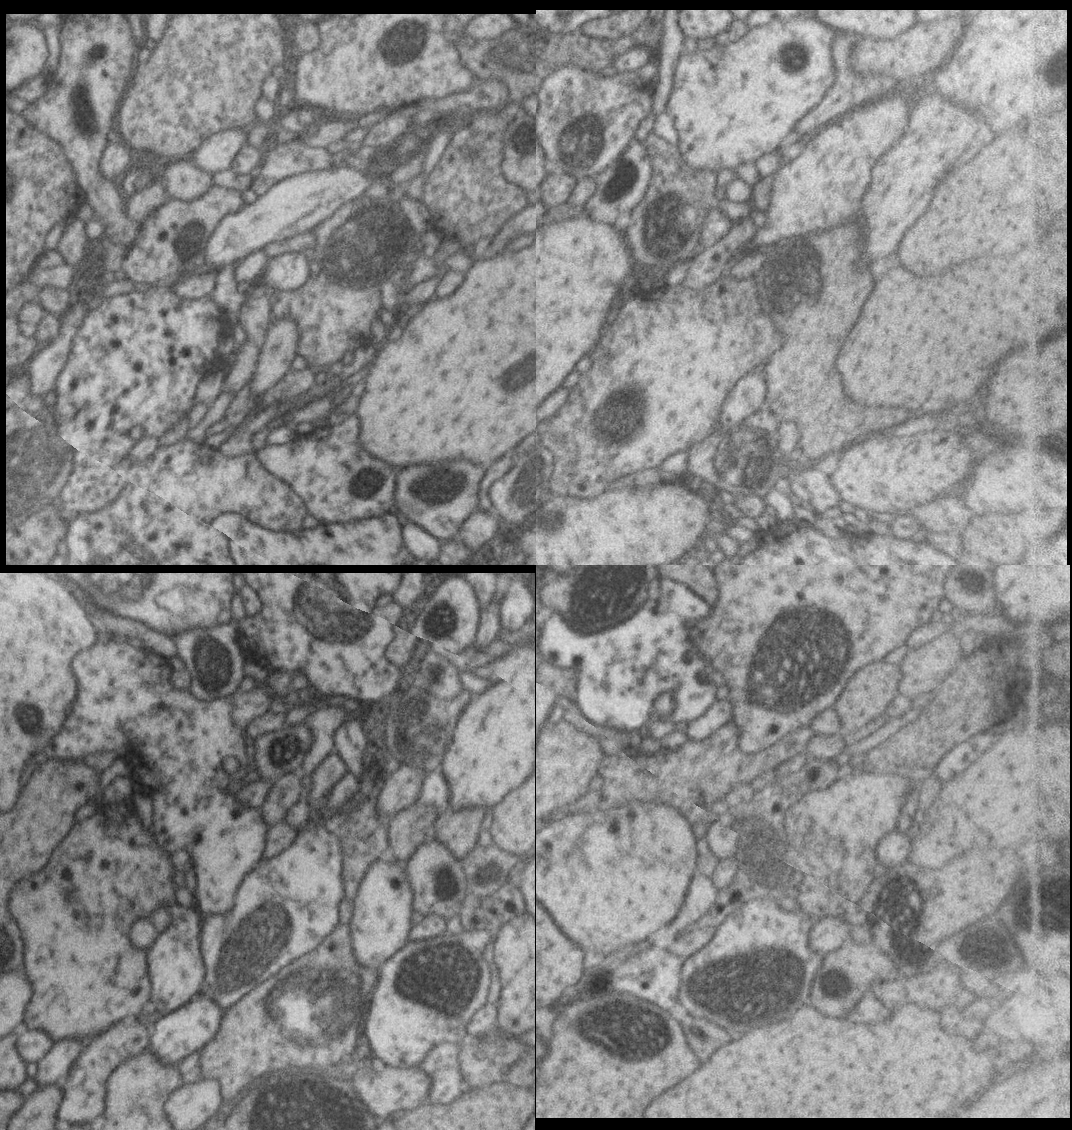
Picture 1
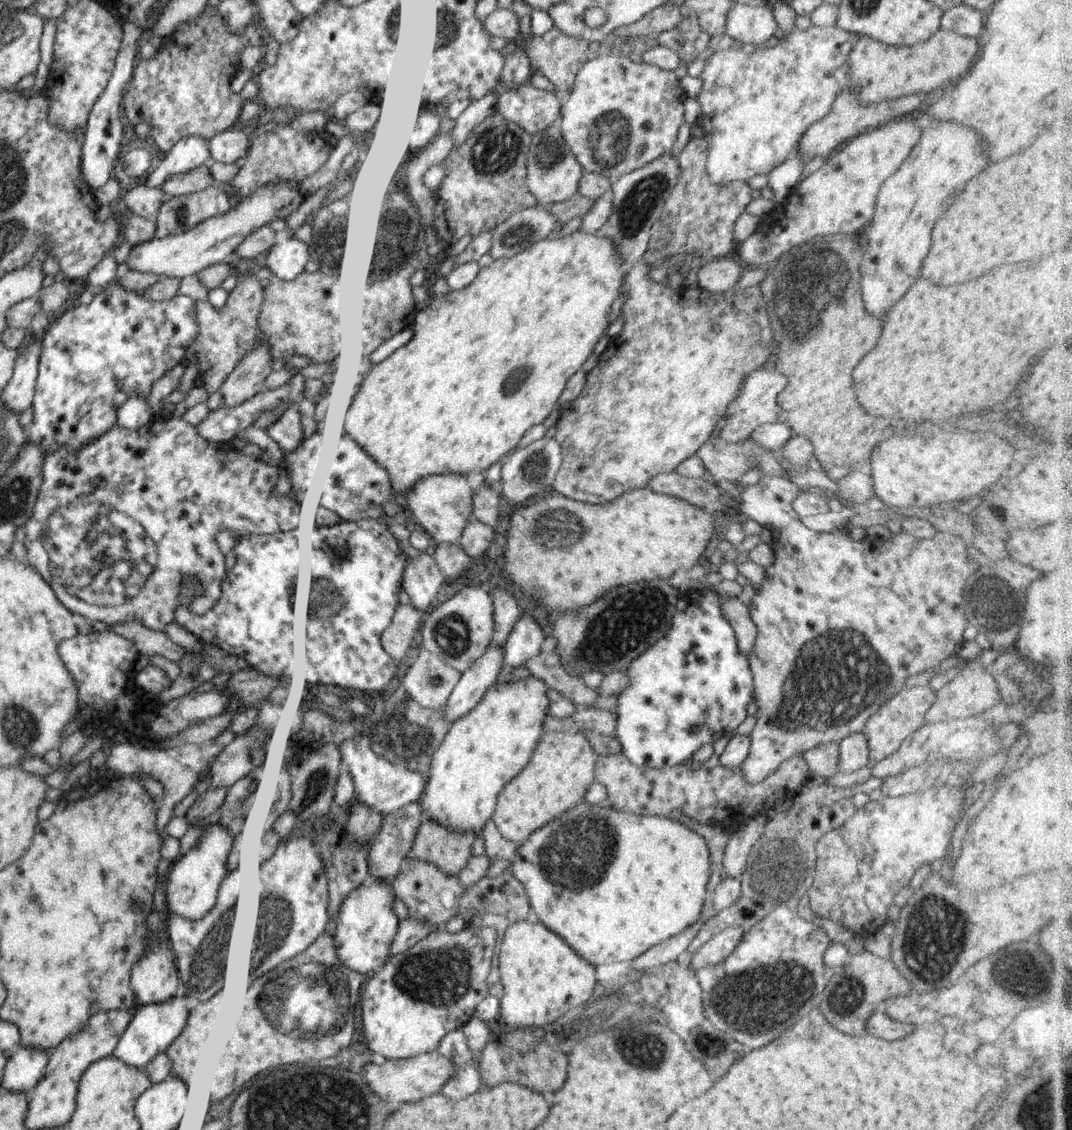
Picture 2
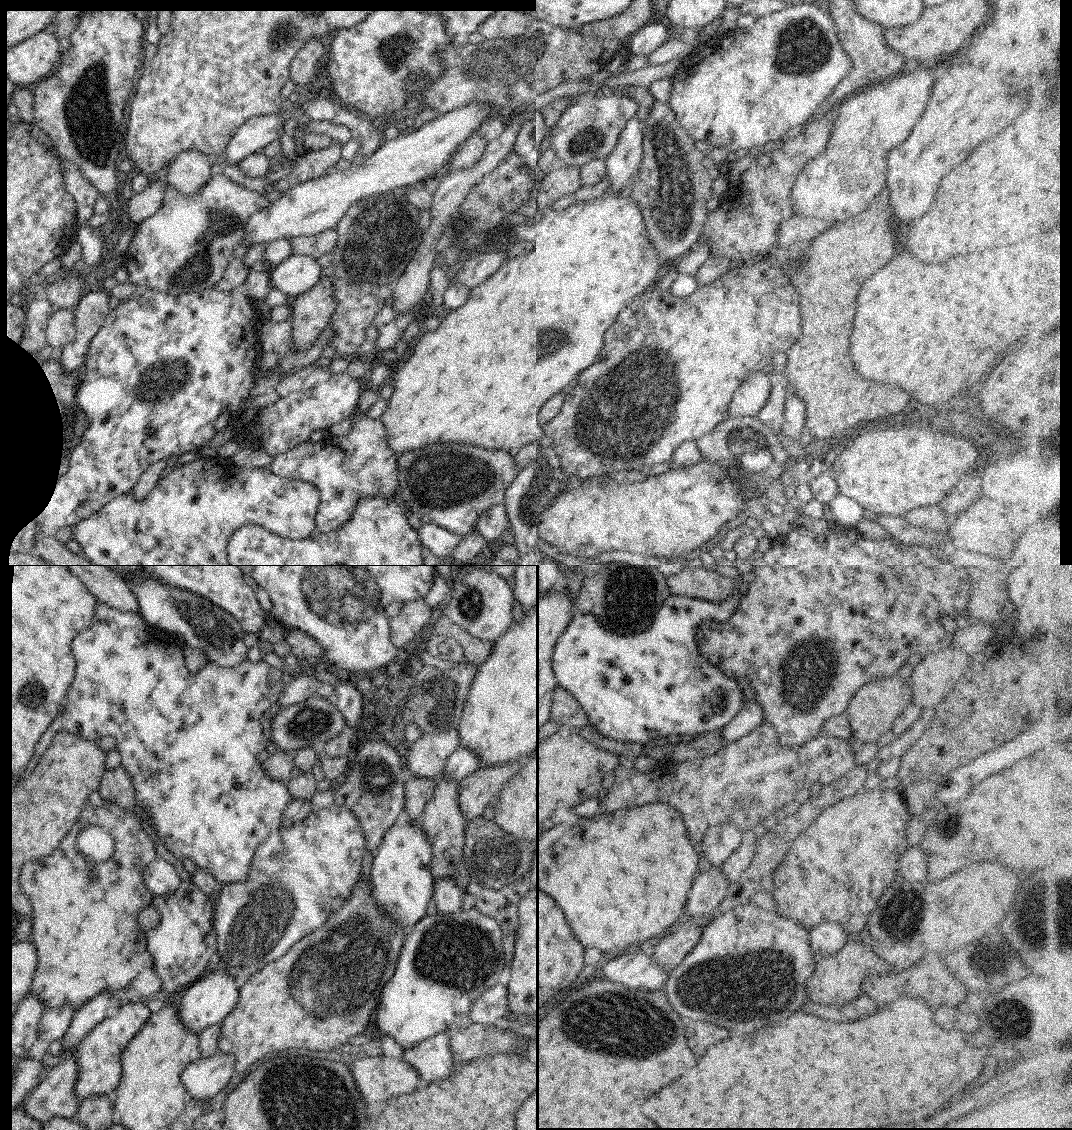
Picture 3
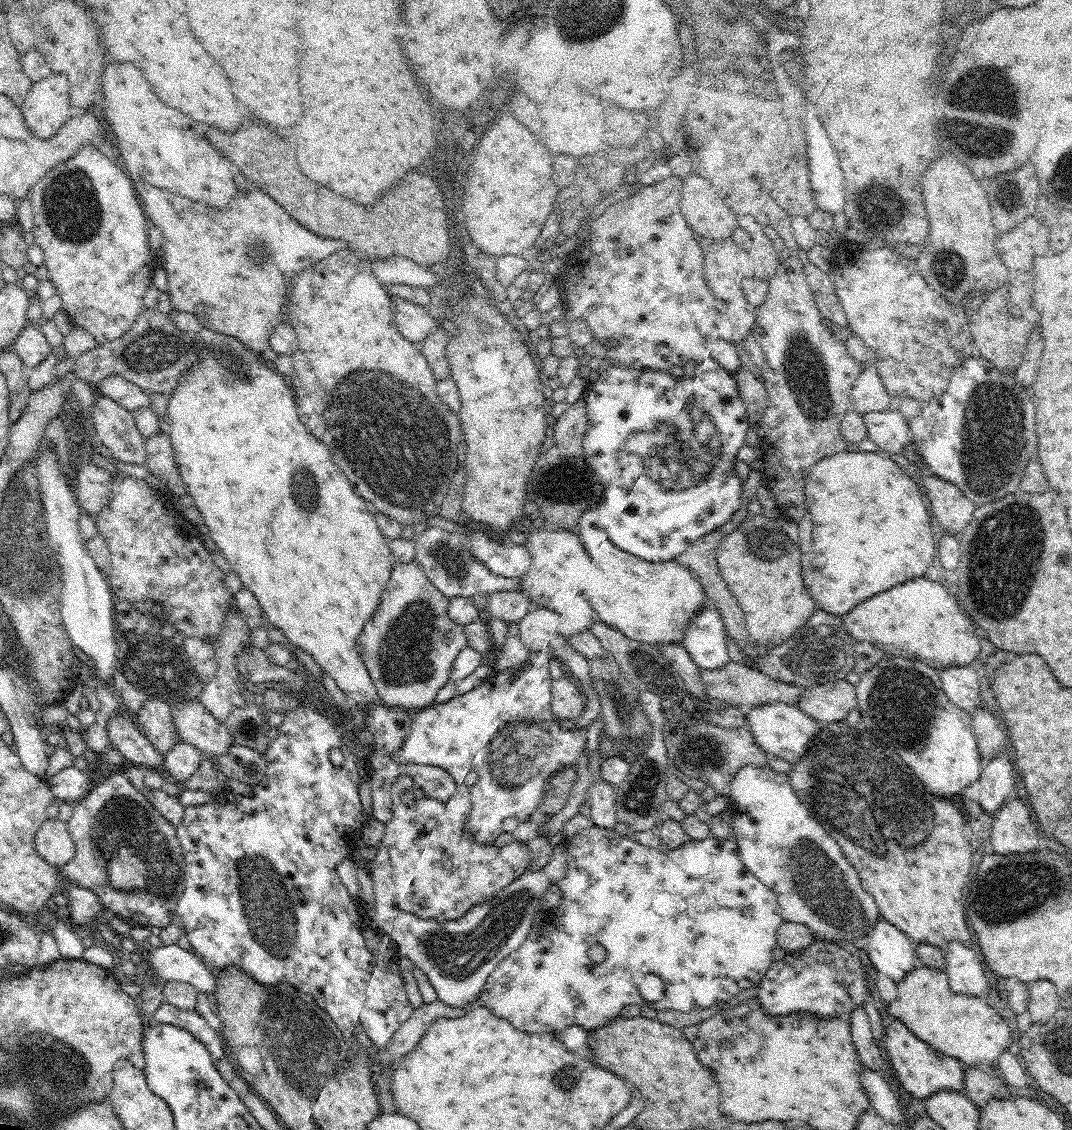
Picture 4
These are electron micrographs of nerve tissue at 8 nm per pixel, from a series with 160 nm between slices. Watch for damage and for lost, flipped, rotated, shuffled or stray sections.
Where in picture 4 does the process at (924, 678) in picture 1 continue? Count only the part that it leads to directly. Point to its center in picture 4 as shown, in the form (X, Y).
(706, 213)

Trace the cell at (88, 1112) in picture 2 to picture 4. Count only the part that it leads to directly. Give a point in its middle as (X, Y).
(967, 1027)

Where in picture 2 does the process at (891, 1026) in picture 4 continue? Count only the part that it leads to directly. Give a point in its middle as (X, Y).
(53, 1103)

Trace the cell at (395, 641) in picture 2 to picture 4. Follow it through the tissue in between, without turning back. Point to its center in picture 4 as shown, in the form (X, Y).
(568, 699)

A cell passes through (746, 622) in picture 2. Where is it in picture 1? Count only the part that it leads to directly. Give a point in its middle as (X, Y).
(679, 567)

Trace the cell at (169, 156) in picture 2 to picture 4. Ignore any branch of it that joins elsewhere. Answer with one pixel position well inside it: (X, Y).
(9, 689)

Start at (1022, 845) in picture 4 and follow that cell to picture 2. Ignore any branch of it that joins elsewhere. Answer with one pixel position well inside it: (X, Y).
(412, 1080)

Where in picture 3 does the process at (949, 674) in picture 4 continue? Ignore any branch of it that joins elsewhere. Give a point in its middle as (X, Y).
(491, 1006)

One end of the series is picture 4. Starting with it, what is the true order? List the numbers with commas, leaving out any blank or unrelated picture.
4, 3, 1, 2

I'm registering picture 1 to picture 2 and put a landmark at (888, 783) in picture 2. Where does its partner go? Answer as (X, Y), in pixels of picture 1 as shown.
(859, 761)

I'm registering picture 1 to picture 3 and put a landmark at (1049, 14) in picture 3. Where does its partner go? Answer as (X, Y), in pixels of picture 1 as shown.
(1046, 17)

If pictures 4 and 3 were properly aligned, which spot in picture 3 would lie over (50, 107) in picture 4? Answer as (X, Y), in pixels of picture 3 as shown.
(893, 3)

